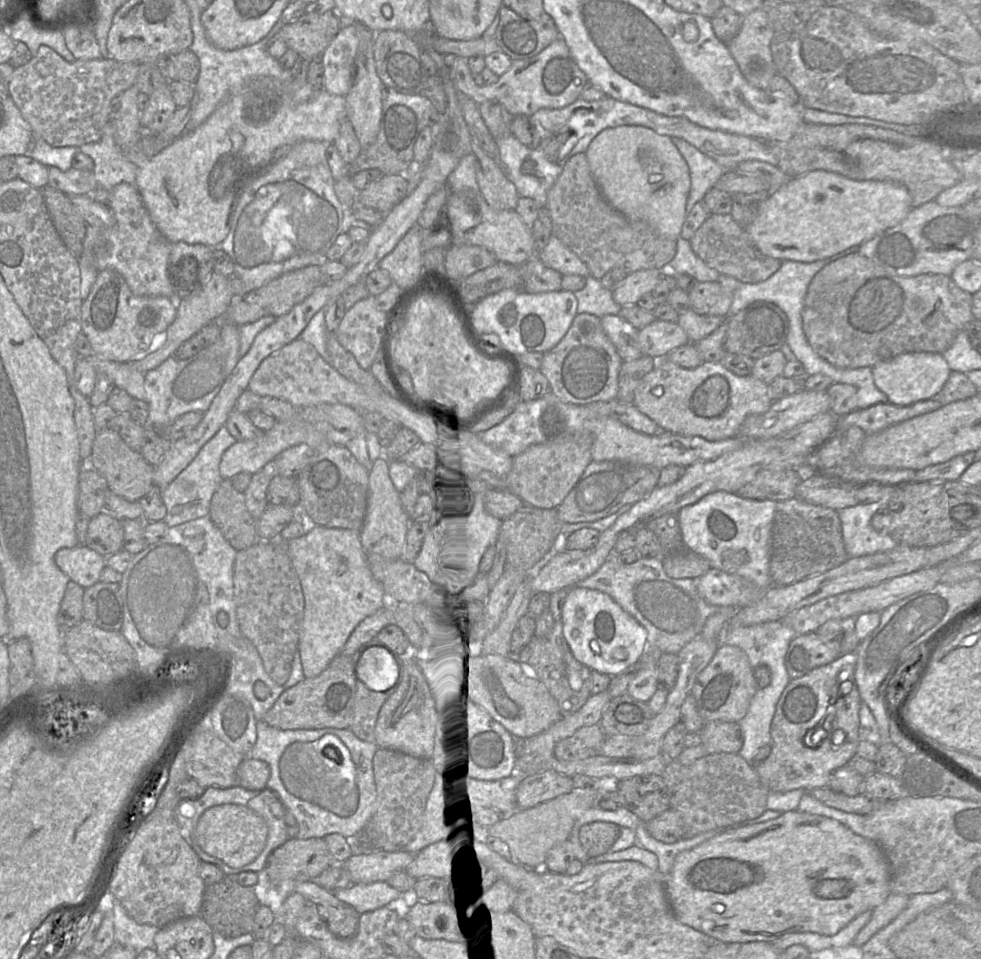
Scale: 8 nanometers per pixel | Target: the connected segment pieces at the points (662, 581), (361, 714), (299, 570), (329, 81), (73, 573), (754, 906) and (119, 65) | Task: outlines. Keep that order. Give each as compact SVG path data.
M611 556L591 576L576 583L581 588L595 589L610 595L621 608L635 618L647 630L647 646L663 653L678 654L702 630L707 620L718 612L719 607L708 603L699 593L695 579L672 578L663 569L662 557L641 558L633 563L624 563L619 557Z
M355 673L355 696L352 709L352 723L349 729L362 741L375 744L375 725L384 702L395 691L396 686L384 692L368 689L357 679Z
M315 525L305 535L286 540L286 552L304 596L297 649L305 678L313 678L341 653L349 636L362 620L393 603L388 601L383 586L371 573L360 531Z
M342 25L321 55L324 69L323 89L328 93L345 97L350 91L358 45L359 39L354 26Z
M79 544L58 550L55 563L70 580L88 588L99 581L100 573L106 566L106 557Z
M799 811L722 832L680 852L666 876L671 909L683 924L720 943L770 942L799 932L834 935L853 919L883 904L890 895L891 870L880 846L840 822Z
M41 45L27 64L14 69L9 82L9 95L30 124L35 136L41 137L53 147L79 148L101 139L103 128L111 120L112 101L134 86L138 70L139 64L119 62L110 57L69 63L50 47Z

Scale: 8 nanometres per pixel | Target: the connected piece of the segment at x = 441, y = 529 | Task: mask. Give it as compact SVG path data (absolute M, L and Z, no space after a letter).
M481 495L464 516L445 525L430 527L412 565L434 578L446 591L461 591L479 577L481 558L489 547L496 545L501 523L502 520L488 512L484 495Z

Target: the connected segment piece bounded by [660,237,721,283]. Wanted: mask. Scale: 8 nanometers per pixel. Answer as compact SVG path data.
M681 237L676 239L677 251L673 260L660 269L663 275L686 275L694 282L717 282L721 274L709 267L692 250L689 240Z

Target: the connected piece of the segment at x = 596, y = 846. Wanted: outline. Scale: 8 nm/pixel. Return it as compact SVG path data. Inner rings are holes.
M592 822L579 830L580 844L589 858L609 852L620 834L620 827L613 823Z

